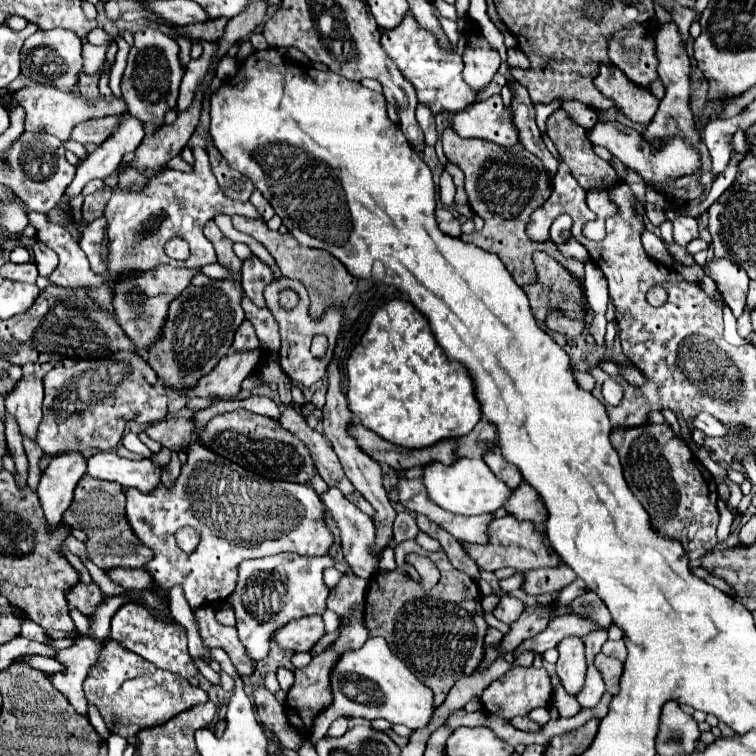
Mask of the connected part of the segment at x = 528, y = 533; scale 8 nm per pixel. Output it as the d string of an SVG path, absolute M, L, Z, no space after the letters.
M510 515L492 519L488 525L488 543L476 545L476 543L462 543L466 555L484 571L496 571L500 567L514 567L516 571L530 571L538 567L556 567L560 563L556 553L550 553L548 547L542 543L540 531L530 521L518 521Z

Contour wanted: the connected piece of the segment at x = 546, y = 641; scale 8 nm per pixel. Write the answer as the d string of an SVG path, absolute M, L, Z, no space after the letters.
M574 613L558 615L548 623L548 627L540 635L536 635L532 639L526 639L522 645L518 645L518 649L514 651L514 659L518 659L524 651L532 651L532 653L542 655L546 649L556 647L564 637L568 637L568 635L586 637L594 629L598 629L598 625L590 619L578 617Z

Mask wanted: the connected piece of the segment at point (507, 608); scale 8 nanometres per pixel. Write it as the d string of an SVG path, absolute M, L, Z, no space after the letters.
M504 595L494 609L494 617L506 625L512 625L520 617L522 611L524 611L524 605L520 599L516 599L512 595Z

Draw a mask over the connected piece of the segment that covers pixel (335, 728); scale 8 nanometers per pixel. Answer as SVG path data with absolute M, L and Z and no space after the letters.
M338 717L338 719L330 725L330 729L328 729L328 733L326 733L326 739L340 737L346 729L348 729L348 719L346 719L346 717Z

